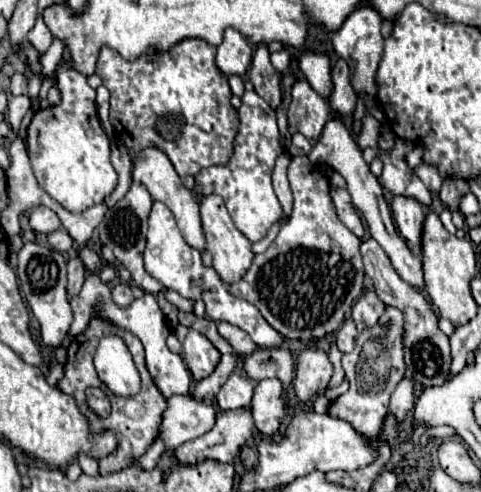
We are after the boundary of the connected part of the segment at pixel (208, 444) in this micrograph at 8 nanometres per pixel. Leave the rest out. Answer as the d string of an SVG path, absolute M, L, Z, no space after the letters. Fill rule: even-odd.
M251 408L223 412L217 414L217 422L207 434L181 444L181 448L175 450L175 456L183 464L197 464L205 458L213 458L217 462L233 462L251 432Z

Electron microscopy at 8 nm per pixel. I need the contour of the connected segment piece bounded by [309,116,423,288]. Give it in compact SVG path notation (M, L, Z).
M333 116L327 124L325 130L319 138L319 142L313 146L309 160L313 164L327 164L333 170L337 170L345 180L347 180L347 192L351 194L351 200L355 204L355 208L361 212L363 220L369 226L371 238L375 238L379 242L379 246L387 252L387 256L391 258L391 264L395 266L395 270L399 272L399 276L409 282L413 288L423 288L423 264L417 256L413 256L413 252L409 250L409 246L405 244L405 240L401 240L401 236L397 234L393 220L391 220L391 210L383 198L383 188L379 184L379 180L371 174L367 162L361 156L361 150L357 146L357 142L353 140L349 128L343 124L341 118Z

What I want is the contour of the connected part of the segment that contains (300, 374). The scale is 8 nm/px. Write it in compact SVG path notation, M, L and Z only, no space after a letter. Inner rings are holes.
M321 348L301 350L297 358L297 370L295 370L295 382L293 382L297 400L307 402L313 396L325 392L331 374L333 374L333 368L325 350Z

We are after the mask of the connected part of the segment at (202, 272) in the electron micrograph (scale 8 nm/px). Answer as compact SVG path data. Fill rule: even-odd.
M153 202L153 210L149 216L149 234L147 234L147 248L145 248L145 268L147 272L157 278L165 288L179 292L185 298L193 298L193 300L203 300L207 306L207 316L215 322L229 322L239 326L241 330L245 330L251 340L259 346L259 348L273 348L273 346L283 346L285 338L273 328L269 326L269 322L261 316L261 312L249 304L243 298L233 296L227 290L227 284L221 282L221 278L217 276L217 272L213 268L205 268L201 262L201 254L187 246L177 224L175 218L171 214L171 210L163 204L163 202Z

